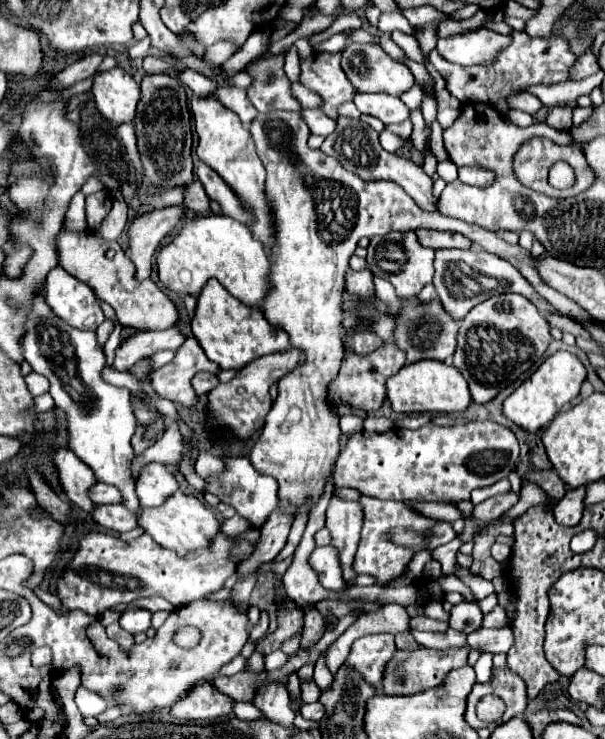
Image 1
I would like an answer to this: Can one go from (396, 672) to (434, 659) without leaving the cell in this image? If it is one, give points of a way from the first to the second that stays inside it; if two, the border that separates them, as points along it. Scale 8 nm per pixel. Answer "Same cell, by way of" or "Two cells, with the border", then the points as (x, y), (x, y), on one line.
Same cell, by way of (415, 669)

